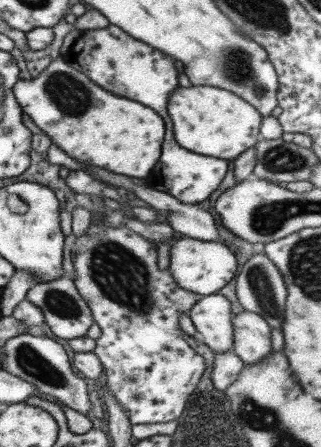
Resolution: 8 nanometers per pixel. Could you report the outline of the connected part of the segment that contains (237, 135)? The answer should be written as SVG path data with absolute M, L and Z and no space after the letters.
M211 86L177 87L167 99L175 141L199 156L233 160L259 139L259 112L230 91Z

